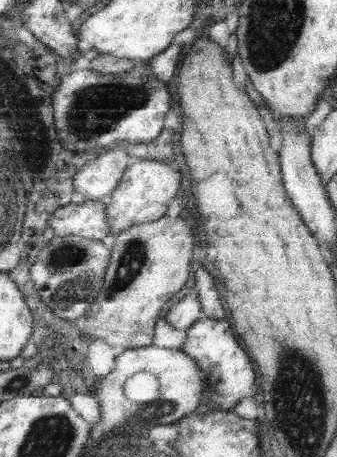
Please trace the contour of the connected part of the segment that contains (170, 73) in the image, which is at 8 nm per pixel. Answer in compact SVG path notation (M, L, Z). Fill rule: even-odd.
M175 39L162 53L149 61L136 63L136 66L129 72L104 75L88 68L60 76L59 84L51 95L54 127L56 127L56 133L58 133L60 145L68 151L88 151L88 149L94 149L94 147L110 149L119 145L154 141L162 133L164 119L172 109L166 81L170 81L177 74L176 67L178 65L176 63L182 57L183 47L182 43Z

